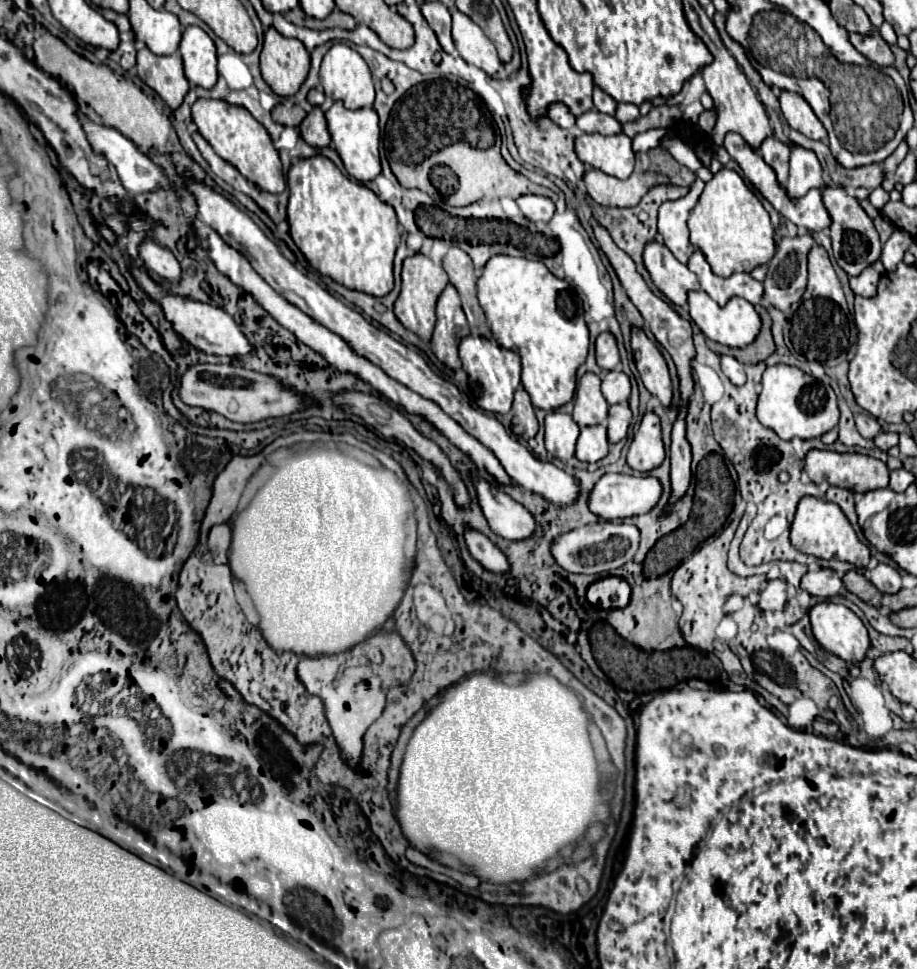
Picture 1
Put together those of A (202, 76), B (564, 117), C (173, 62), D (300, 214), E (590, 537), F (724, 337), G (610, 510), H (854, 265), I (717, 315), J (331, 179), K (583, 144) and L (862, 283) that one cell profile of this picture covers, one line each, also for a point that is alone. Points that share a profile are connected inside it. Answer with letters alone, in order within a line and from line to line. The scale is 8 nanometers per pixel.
A
B
C
D J
E
F I
G
H
K
L

